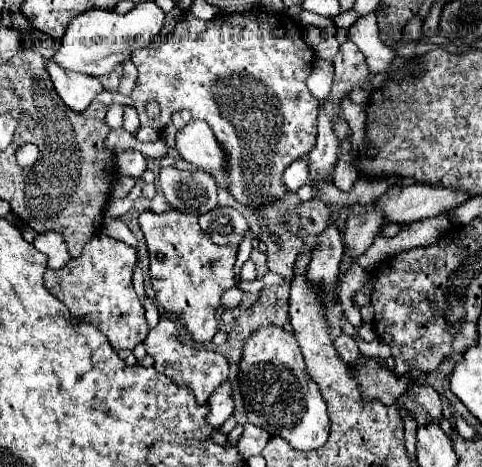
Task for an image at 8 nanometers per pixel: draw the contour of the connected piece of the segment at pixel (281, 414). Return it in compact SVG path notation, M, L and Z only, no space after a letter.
M262 326L252 332L242 346L238 386L244 398L248 422L262 426L270 434L280 434L292 448L300 450L320 448L328 440L330 420L326 402L318 384L306 372L294 334L278 326Z

